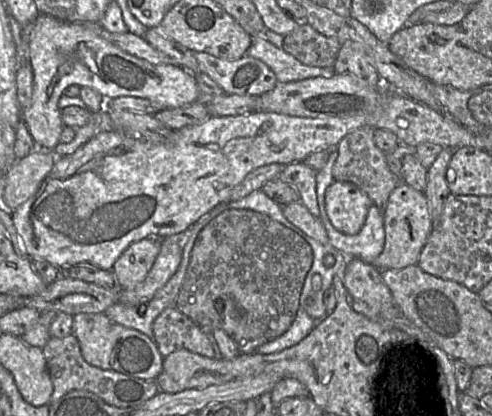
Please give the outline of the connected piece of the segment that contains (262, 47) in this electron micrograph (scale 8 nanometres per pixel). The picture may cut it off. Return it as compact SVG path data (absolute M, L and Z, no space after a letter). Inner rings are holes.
M263 35L252 36L247 55L264 62L276 75L279 83L301 81L315 77L333 77L332 67L319 68L301 63L294 56L270 43Z

